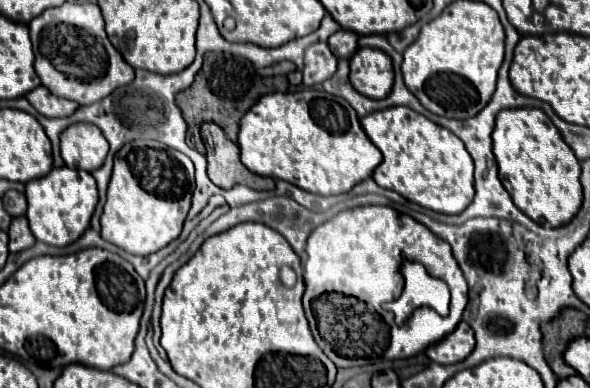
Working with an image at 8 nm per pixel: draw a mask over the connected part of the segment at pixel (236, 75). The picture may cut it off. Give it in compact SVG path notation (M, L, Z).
M207 53L201 71L197 73L193 85L177 95L177 107L183 113L183 119L187 121L187 143L203 153L201 149L201 135L199 135L199 125L203 121L213 121L217 123L233 143L237 143L237 133L239 133L239 121L245 111L249 111L261 95L269 93L265 85L259 85L259 77L253 69L253 65L245 59L237 59L229 53Z

